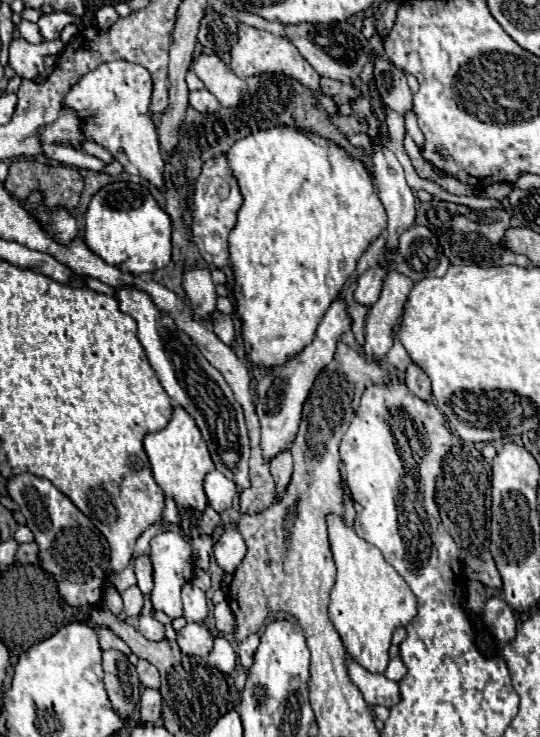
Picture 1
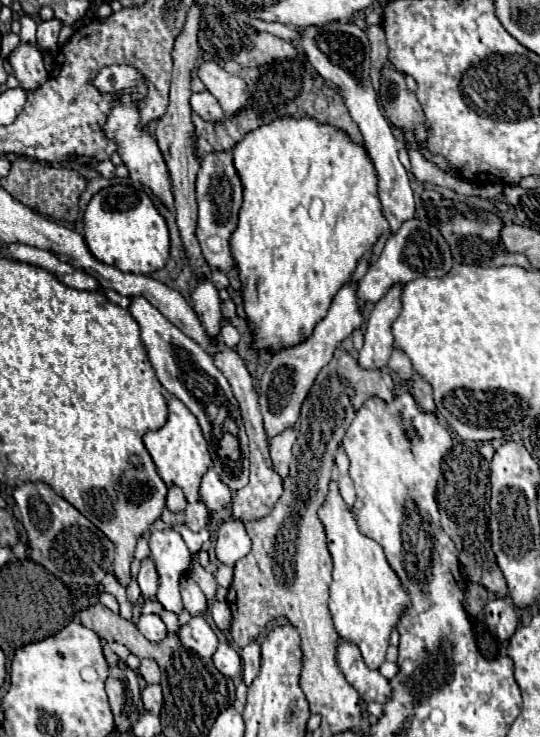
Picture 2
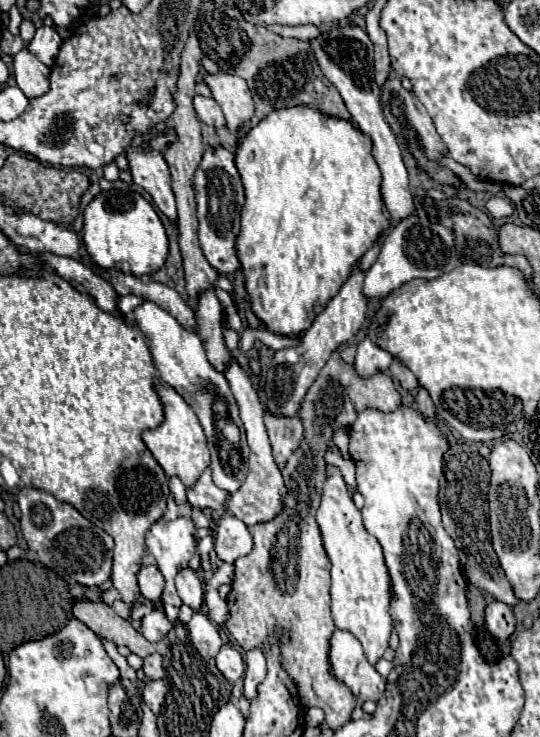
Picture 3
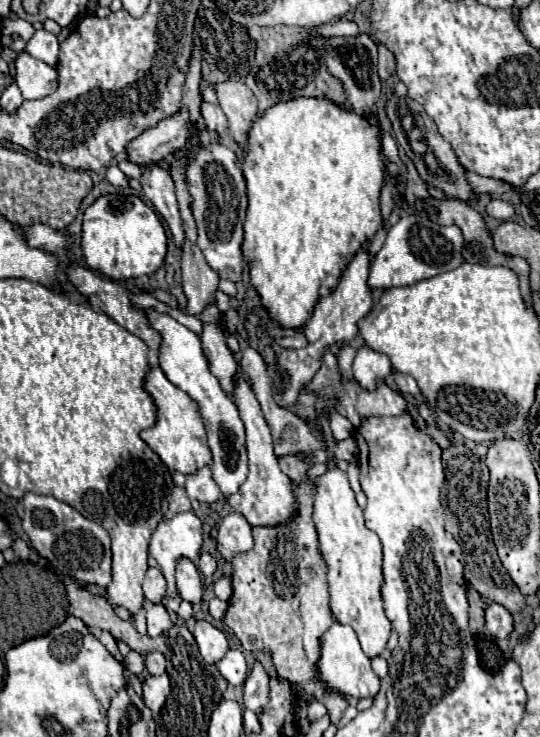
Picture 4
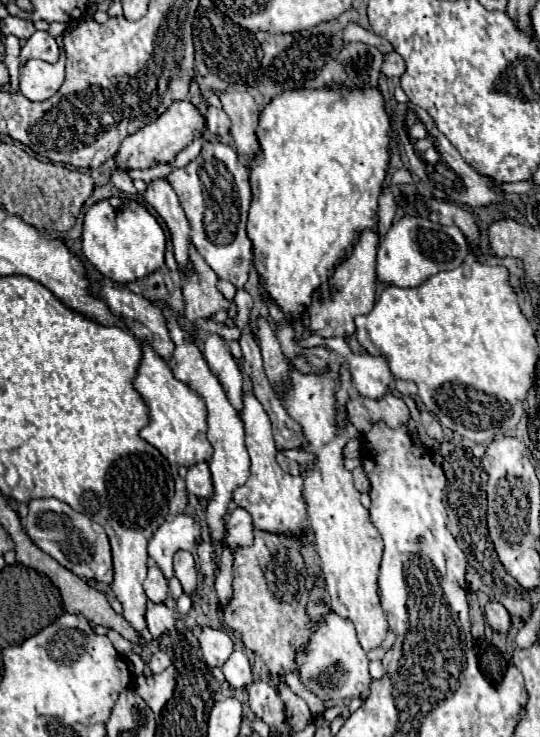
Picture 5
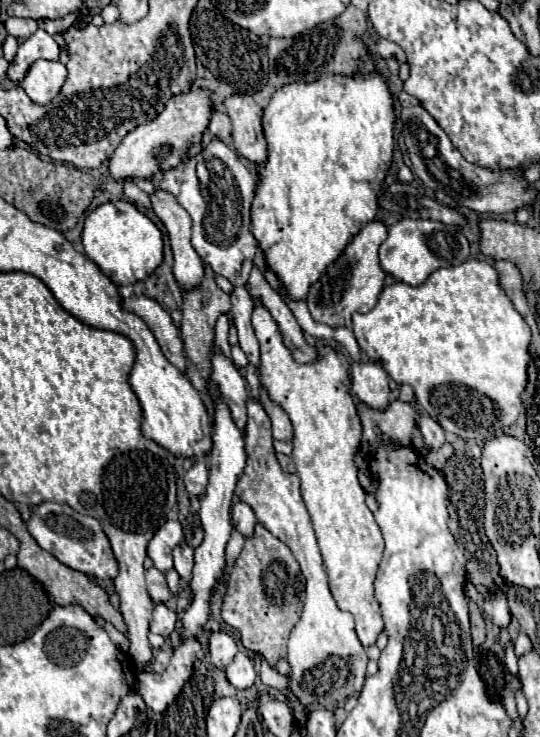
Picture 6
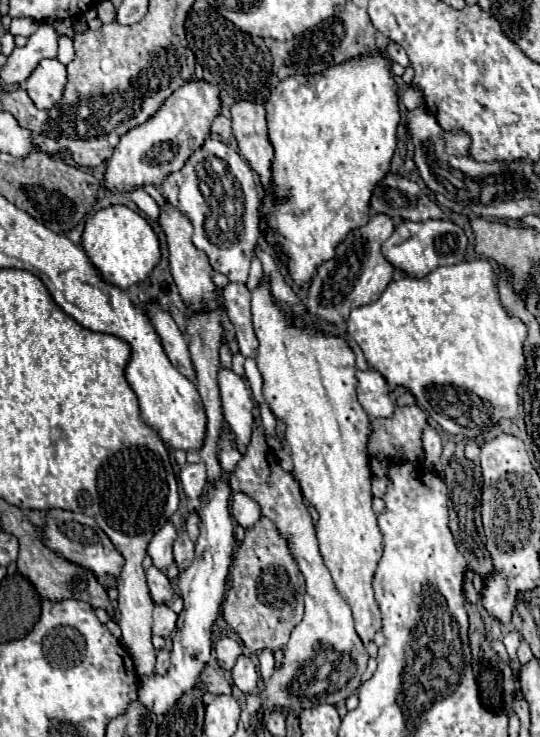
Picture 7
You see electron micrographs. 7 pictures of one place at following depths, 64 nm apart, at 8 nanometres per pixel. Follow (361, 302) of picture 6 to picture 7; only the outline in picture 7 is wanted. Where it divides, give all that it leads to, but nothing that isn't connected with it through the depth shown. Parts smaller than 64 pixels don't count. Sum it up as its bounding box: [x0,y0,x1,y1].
[304,214,394,324]

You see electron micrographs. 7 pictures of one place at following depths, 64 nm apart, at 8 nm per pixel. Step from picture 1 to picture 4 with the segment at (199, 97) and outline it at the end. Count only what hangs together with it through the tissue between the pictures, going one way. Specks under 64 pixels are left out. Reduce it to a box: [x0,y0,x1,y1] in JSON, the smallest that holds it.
[200,102,228,134]

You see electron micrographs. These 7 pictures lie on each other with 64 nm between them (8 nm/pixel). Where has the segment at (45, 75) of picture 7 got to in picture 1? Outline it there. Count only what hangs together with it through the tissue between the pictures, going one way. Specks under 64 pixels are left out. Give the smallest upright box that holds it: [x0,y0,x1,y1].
[8,38,65,80]

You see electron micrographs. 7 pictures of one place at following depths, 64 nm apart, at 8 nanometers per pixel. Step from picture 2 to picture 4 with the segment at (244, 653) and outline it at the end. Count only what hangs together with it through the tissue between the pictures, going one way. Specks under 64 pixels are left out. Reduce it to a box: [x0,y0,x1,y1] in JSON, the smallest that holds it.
[244,662,268,714]

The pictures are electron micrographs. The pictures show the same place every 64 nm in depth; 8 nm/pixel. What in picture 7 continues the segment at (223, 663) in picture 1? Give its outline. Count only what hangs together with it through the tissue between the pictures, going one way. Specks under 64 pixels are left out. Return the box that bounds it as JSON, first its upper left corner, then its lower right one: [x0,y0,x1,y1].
[232,656,258,694]

